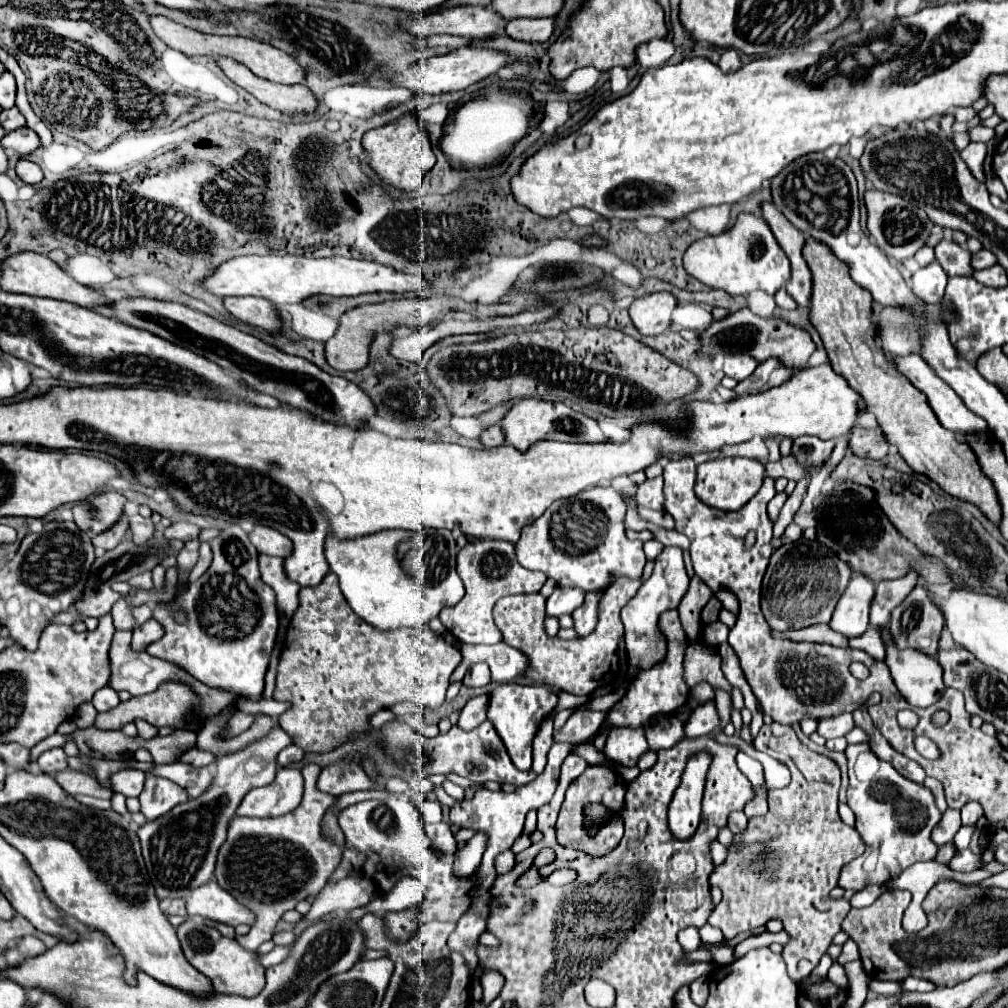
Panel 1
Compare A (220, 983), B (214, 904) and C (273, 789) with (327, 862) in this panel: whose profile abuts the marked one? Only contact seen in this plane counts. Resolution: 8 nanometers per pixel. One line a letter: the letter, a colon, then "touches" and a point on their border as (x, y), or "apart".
A: touches (244, 947)
B: touches (236, 900)
C: touches (285, 813)

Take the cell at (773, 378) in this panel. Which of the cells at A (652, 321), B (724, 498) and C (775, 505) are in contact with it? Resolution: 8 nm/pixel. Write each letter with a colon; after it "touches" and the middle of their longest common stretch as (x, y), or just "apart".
A: apart
B: apart
C: apart

